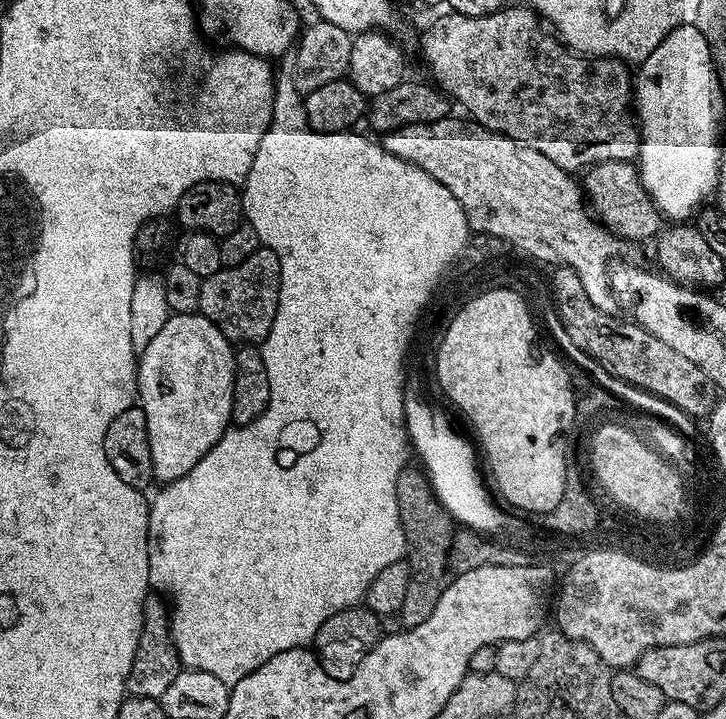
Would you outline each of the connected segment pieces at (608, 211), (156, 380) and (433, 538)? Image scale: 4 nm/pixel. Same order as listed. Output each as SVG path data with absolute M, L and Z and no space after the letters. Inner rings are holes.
M626 160L598 162L587 169L583 176L582 191L590 201L591 211L595 219L599 220L613 236L627 242L627 240L648 239L651 241L660 235L662 217L656 203L648 197L648 191L642 186L635 163Z
M191 312L190 314L182 314L181 316L169 315L166 326L162 326L162 330L158 330L155 338L150 338L150 346L146 346L144 352L139 353L138 367L136 370L136 391L138 393L138 406L146 414L146 430L150 434L150 458L152 459L152 474L157 481L169 484L178 478L182 478L182 474L190 474L190 470L194 470L194 466L198 466L198 462L202 462L202 458L209 452L214 445L222 438L222 434L233 423L232 403L234 402L234 370L236 369L236 354L232 341L226 339L222 334L222 330L218 330L218 326L214 326L214 322L210 322L205 316Z
M412 467L403 468L396 483L398 514L404 536L408 540L406 559L412 570L410 590L406 590L406 602L402 602L402 610L398 614L405 629L426 622L434 612L438 599L445 592L450 579L452 540L456 533L454 520L436 497L428 476L419 467Z

